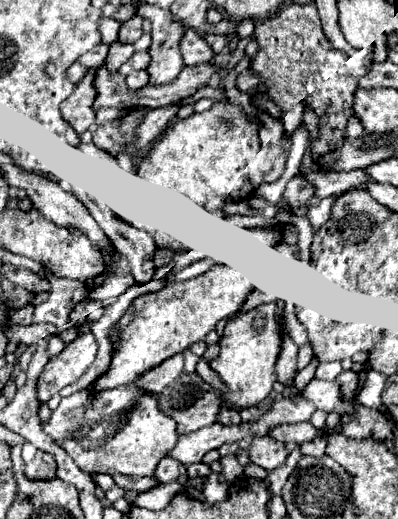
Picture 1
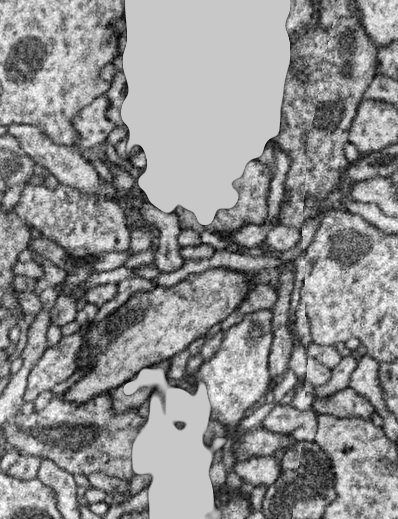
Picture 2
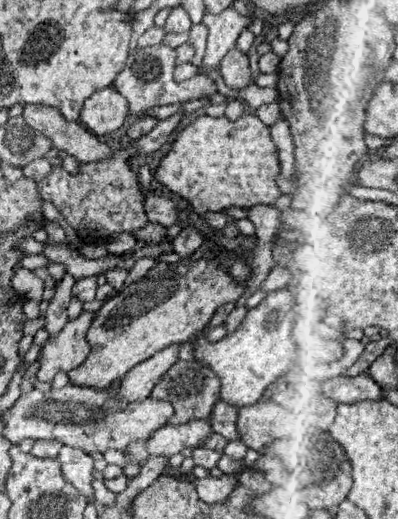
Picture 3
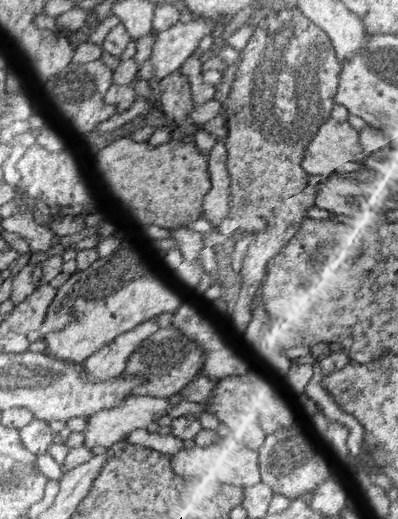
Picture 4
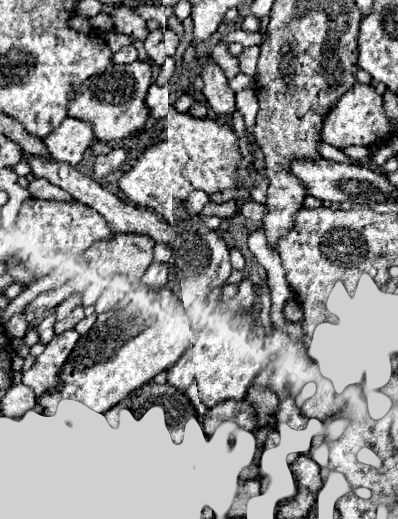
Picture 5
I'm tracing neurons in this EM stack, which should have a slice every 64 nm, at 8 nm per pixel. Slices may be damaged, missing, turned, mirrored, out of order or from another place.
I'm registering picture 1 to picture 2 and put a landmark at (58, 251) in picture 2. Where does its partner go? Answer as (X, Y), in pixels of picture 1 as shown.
(34, 276)

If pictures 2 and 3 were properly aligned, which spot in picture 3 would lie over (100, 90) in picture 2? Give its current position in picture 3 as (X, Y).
(118, 68)

